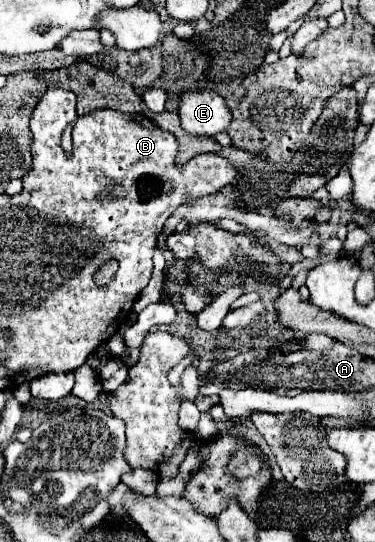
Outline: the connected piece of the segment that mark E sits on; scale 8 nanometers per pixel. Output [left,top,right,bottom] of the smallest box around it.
[178,91,232,137]

